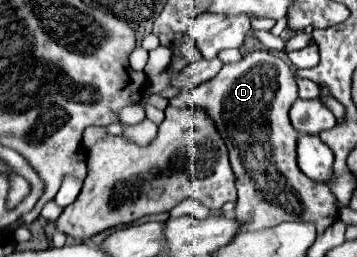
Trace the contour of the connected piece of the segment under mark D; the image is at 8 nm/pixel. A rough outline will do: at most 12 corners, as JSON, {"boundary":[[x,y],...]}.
{"boundary":[[251,52],[175,106],[229,148],[241,230],[309,220],[335,196],[297,166],[283,58]]}

